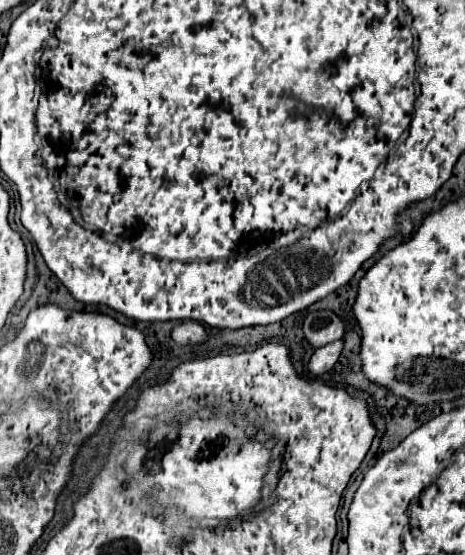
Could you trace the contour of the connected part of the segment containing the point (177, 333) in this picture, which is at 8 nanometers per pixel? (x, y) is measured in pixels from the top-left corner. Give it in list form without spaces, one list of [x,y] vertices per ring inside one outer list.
[[[181,322],[181,324],[173,326],[171,338],[177,344],[197,344],[207,338],[207,332],[203,330],[203,326],[199,322]]]

